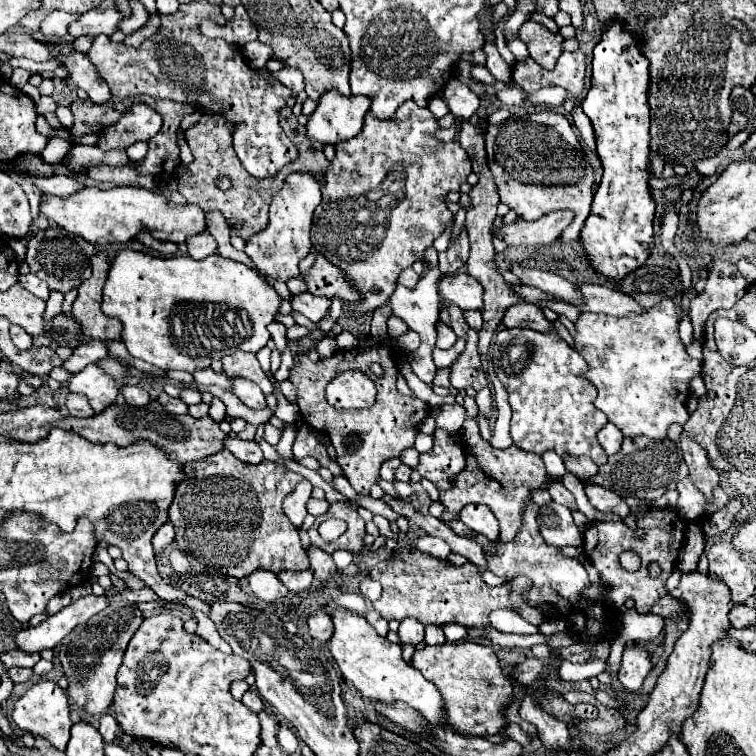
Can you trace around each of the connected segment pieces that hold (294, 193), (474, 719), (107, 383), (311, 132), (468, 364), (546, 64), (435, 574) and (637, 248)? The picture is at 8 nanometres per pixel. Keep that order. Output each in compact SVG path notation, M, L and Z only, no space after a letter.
M293 172L289 178L285 178L281 192L273 196L273 206L269 212L267 228L251 236L245 246L245 254L253 260L253 264L257 266L261 274L279 278L283 282L299 274L297 266L311 250L309 230L313 224L313 212L319 204L321 204L321 190L313 174Z
M445 642L441 646L425 646L413 654L411 666L441 690L447 720L453 730L473 736L503 734L507 726L503 710L511 704L513 682L503 672L501 662L491 646L475 642Z
M97 364L87 366L79 374L75 374L69 380L69 390L71 392L83 392L89 398L91 408L95 410L95 414L99 414L107 406L115 404L115 398L119 394L119 386L117 386L115 378L111 378Z
M329 90L319 98L317 110L309 116L307 136L323 144L337 144L353 138L361 132L367 110L369 98L343 96Z
M471 328L467 334L467 346L463 354L451 364L449 374L451 385L456 389L465 389L467 386L477 390L477 406L479 414L491 418L493 406L491 406L491 390L489 382L485 378L485 372L481 368L481 356L477 352L477 332Z
M527 20L519 28L517 38L527 44L529 56L539 66L543 66L547 70L553 70L559 54L563 52L563 38L561 36L551 34L545 26L541 26L541 24L533 22L533 20Z
M411 542L397 550L391 558L375 564L367 576L371 580L379 580L383 586L383 594L377 602L373 602L373 608L389 622L411 616L423 624L435 626L455 622L465 628L489 628L489 614L497 608L509 608L517 610L535 626L543 624L541 612L525 602L525 592L529 590L527 578L513 578L511 582L493 588L483 582L473 564L455 566L447 560L435 558L433 554L417 550Z
M619 18L609 20L609 22L605 24L603 32L601 32L599 44L597 44L595 50L593 50L593 78L591 78L591 88L589 88L587 96L585 96L585 100L581 102L583 112L589 116L591 124L593 124L593 134L595 134L595 142L597 142L597 154L599 154L599 158L601 158L601 164L603 164L605 174L603 174L603 180L601 180L601 184L599 184L599 190L595 192L593 206L591 206L591 214L589 214L589 218L585 220L585 226L583 226L583 230L581 230L579 244L581 244L581 248L583 248L585 258L587 258L587 260L593 260L591 264L595 266L595 270L601 272L603 276L609 276L609 280L613 280L615 286L617 286L617 282L621 282L621 278L625 278L625 276L631 274L633 270L641 268L641 266L645 264L645 260L651 256L651 250L653 250L653 246L655 246L655 240L653 240L655 200L653 200L653 196L651 196L651 186L649 186L649 178L651 178L651 160L649 160L649 154L651 154L651 150L649 150L649 140L651 140L651 138L649 138L649 100L647 100L647 92L649 92L649 60L645 58L645 54L643 54L643 50L641 50L643 44L645 44L645 38L643 38L641 34L637 34L637 32L631 32L631 30L625 26L625 20L619 20Z

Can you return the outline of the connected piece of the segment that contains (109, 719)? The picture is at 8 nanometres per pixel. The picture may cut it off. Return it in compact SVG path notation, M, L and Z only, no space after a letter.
M103 714L101 716L101 726L99 726L99 734L103 736L103 740L113 742L115 736L117 736L117 730L119 730L117 720L111 714Z

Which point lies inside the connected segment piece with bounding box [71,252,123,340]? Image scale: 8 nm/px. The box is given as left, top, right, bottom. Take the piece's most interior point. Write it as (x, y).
(87, 308)

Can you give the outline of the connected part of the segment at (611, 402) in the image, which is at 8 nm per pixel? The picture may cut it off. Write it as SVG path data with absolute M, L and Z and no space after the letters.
M663 298L657 306L649 308L643 316L627 316L613 318L605 314L583 312L577 320L575 328L575 346L577 352L587 360L589 372L585 374L597 388L595 406L607 414L609 422L613 422L625 436L649 436L649 438L665 438L667 428L677 422L685 424L689 420L685 402L689 396L689 380L679 378L679 368L671 368L671 344L679 344L679 314L677 306L671 298Z

